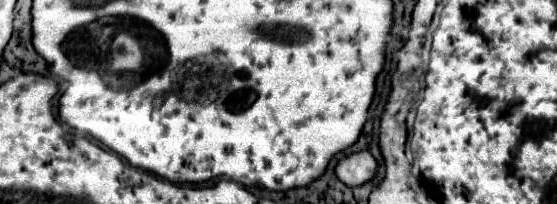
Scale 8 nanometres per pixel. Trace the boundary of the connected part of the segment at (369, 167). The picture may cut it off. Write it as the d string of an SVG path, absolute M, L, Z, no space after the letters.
M367 150L343 156L335 166L337 178L347 186L359 186L367 182L375 176L375 172L377 172L377 162Z

